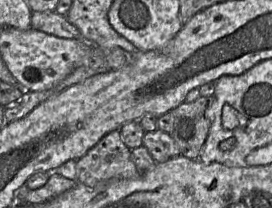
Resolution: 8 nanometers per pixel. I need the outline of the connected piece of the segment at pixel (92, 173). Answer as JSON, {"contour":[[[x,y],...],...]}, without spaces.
{"contour":[[[119,129],[103,136],[84,156],[76,160],[77,183],[94,186],[110,179],[135,179],[141,172],[132,160],[131,149],[121,139]]]}

